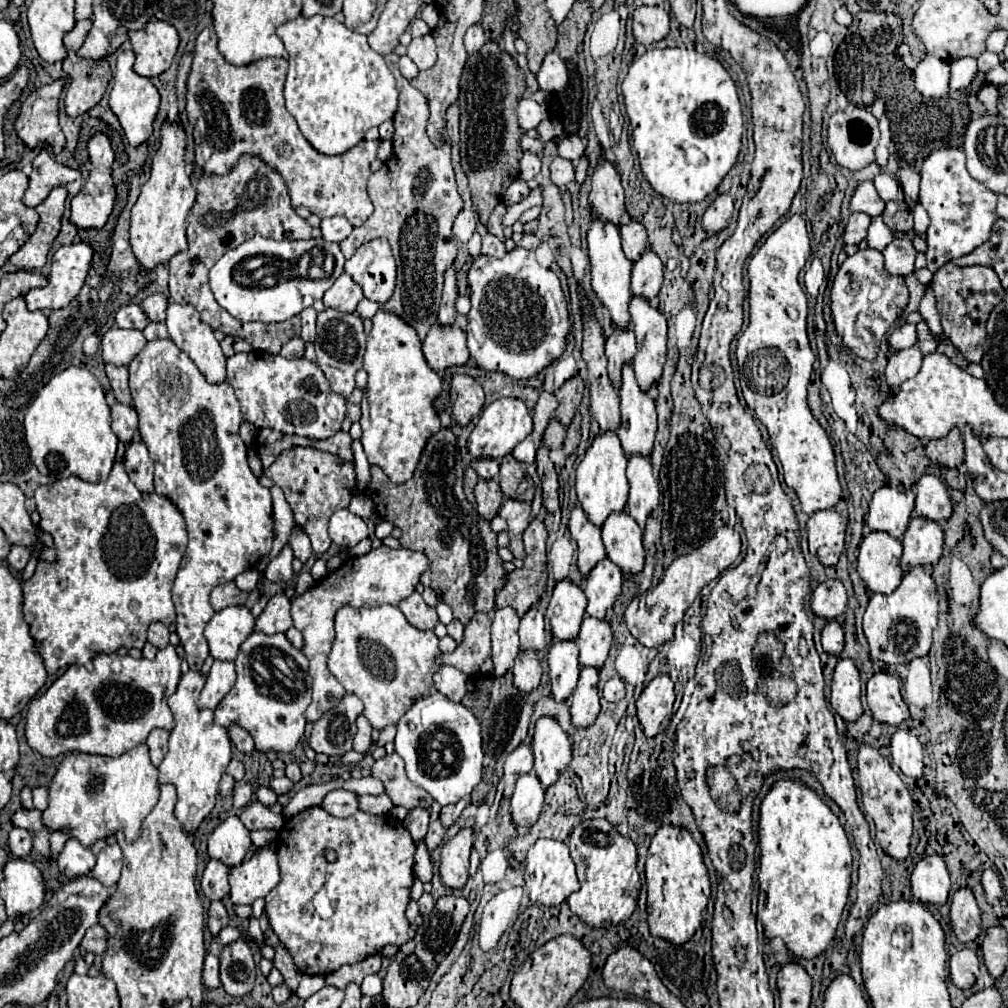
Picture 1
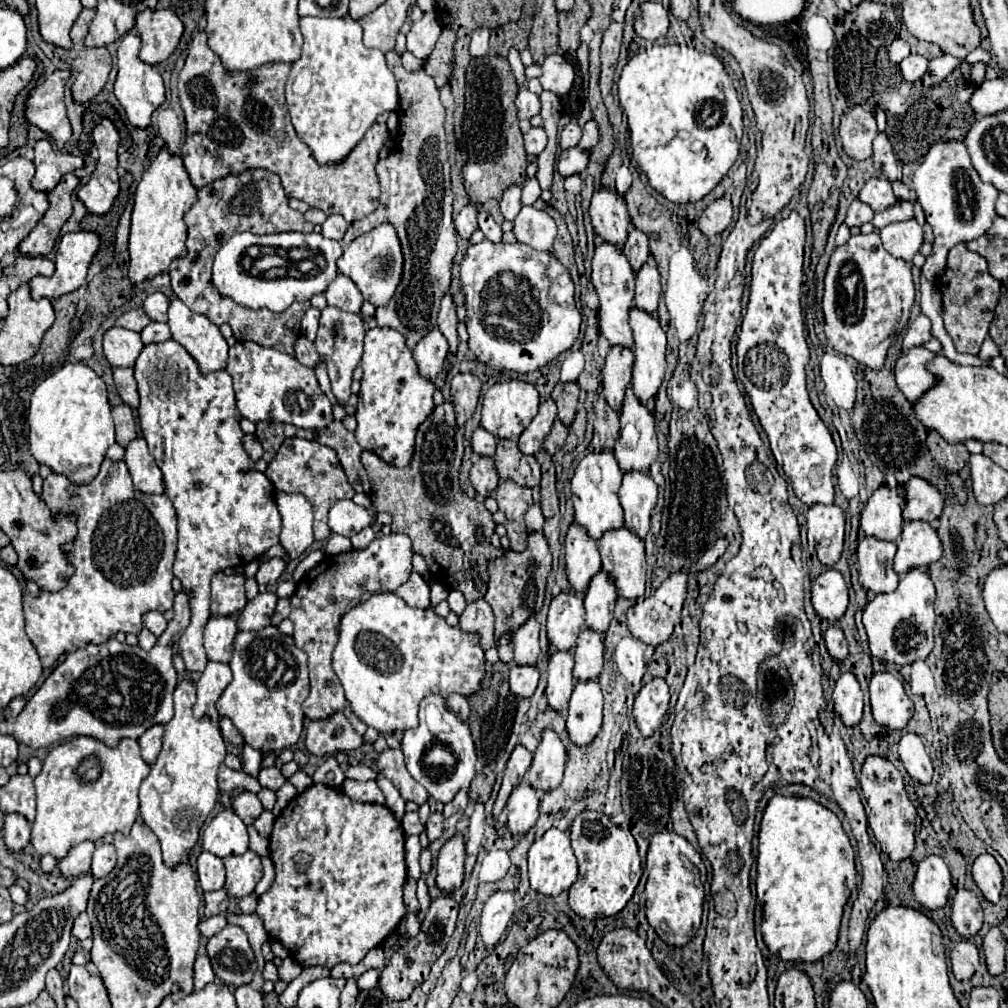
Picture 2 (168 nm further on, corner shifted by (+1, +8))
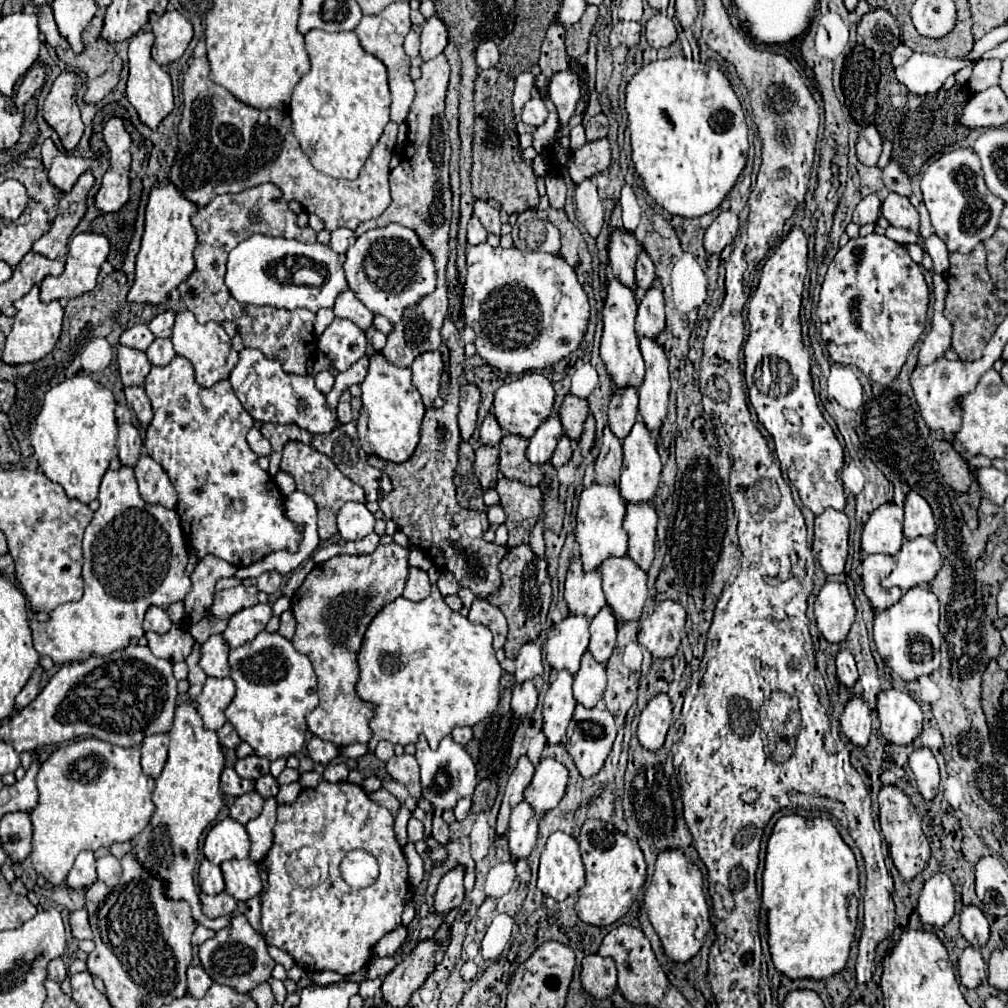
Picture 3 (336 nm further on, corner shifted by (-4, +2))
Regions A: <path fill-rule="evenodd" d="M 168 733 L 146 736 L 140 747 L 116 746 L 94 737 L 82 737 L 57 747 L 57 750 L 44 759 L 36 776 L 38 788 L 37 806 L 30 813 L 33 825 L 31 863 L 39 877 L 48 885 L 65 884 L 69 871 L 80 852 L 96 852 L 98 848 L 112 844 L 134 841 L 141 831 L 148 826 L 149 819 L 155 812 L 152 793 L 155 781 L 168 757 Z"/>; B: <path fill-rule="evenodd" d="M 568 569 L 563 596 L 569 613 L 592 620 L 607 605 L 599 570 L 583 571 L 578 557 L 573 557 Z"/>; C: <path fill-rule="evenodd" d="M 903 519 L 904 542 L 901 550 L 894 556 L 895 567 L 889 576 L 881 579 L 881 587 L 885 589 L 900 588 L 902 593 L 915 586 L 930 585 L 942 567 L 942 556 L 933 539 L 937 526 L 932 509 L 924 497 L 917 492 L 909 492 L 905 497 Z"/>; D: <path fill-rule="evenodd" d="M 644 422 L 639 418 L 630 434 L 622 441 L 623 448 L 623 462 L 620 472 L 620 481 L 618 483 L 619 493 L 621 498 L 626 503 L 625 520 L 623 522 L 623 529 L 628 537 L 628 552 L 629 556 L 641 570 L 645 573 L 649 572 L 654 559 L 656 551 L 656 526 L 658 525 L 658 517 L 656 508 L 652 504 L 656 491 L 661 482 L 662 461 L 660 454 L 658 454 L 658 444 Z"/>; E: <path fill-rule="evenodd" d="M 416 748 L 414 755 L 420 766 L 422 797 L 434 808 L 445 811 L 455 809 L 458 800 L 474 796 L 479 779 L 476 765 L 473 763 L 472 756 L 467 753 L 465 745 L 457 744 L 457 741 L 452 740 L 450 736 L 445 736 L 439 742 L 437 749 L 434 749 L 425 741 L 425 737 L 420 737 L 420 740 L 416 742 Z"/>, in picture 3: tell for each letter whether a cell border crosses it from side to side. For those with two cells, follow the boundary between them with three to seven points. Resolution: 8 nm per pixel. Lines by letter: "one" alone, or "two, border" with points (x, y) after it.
A: two, border (140, 747), (139, 762), (141, 770), (146, 775), (154, 778)
B: one
C: two, border (932, 538), (919, 535), (913, 539), (904, 539)
D: two, border (651, 501), (643, 500), (640, 503), (626, 503)
E: one

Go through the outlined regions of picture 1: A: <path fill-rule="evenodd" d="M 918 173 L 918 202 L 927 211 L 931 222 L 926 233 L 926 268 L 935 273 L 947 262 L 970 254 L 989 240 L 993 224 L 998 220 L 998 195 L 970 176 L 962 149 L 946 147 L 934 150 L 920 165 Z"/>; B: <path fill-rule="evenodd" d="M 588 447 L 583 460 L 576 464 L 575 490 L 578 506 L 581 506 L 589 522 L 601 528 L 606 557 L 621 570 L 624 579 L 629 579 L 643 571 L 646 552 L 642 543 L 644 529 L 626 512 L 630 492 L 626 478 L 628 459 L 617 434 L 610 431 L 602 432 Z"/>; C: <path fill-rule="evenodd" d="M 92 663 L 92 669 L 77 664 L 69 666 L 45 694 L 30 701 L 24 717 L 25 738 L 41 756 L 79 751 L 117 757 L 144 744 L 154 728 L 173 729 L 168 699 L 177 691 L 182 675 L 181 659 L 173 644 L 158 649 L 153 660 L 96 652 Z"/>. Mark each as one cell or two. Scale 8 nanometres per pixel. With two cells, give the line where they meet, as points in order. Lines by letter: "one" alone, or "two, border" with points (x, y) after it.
A: one
B: two, border (625, 510), (612, 512), (604, 520), (601, 527)
C: one

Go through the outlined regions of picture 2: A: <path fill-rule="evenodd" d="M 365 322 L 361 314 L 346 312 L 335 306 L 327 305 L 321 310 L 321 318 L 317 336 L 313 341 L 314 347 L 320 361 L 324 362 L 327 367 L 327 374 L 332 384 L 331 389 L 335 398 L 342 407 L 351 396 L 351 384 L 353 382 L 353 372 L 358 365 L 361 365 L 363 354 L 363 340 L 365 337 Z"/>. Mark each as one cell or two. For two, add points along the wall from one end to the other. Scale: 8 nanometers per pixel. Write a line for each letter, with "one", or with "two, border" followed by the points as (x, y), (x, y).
A: one

